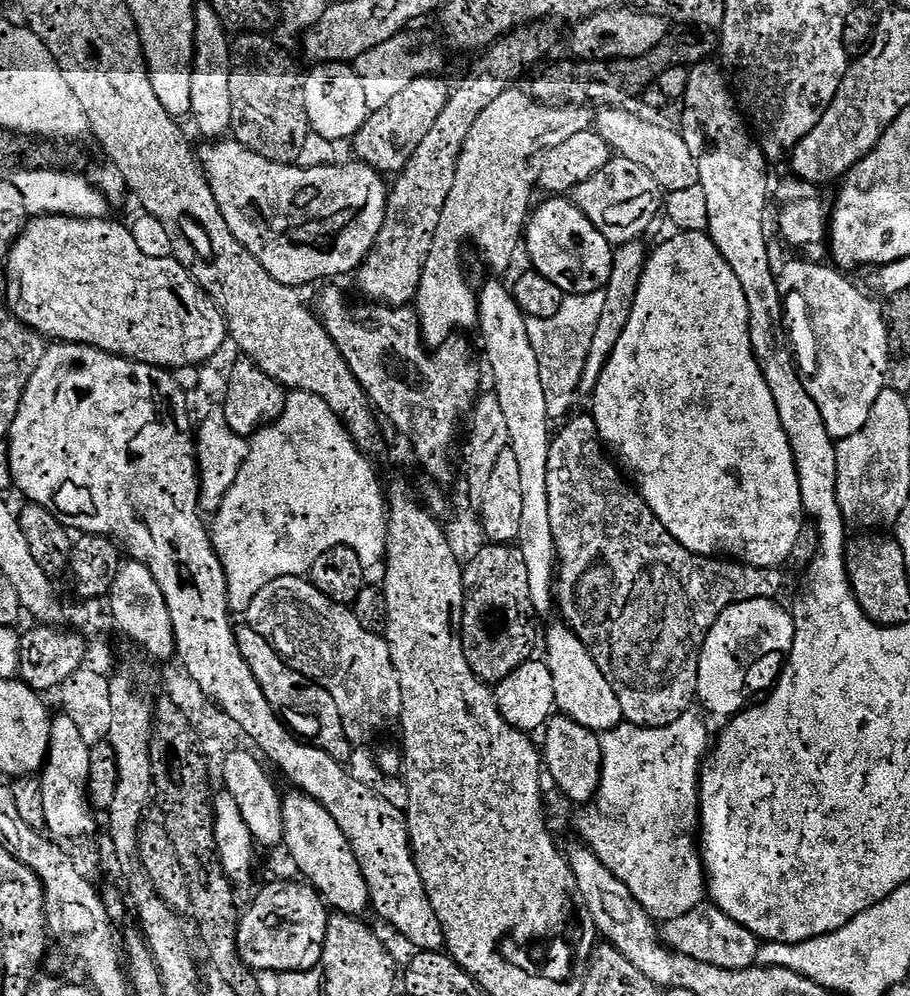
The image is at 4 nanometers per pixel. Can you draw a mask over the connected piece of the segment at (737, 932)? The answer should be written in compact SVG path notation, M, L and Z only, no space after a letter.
M703 900L701 903L686 908L684 913L663 923L662 926L663 941L677 952L684 956L692 956L695 960L710 961L722 969L746 969L756 964L757 954L761 948L761 941L744 924L732 919L724 913L715 903Z

